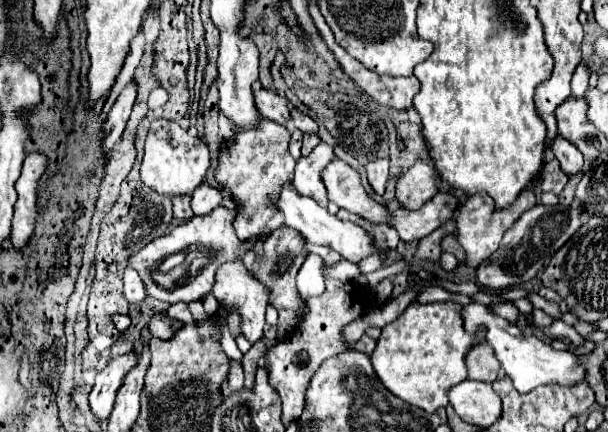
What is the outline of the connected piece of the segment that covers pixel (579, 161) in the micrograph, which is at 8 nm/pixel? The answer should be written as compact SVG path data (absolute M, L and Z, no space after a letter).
M556 138L554 144L552 144L552 152L554 156L558 158L560 162L560 168L566 172L566 174L576 174L582 170L582 164L584 164L584 156L578 152L578 148L568 142L566 138Z

